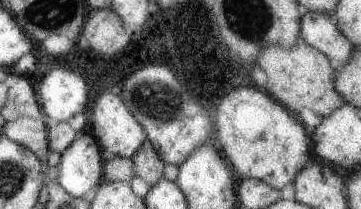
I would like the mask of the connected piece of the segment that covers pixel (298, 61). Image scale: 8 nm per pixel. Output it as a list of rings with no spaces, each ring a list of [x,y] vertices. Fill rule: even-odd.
[[[300,40],[290,49],[284,49],[280,45],[263,47],[256,63],[267,75],[264,91],[292,114],[310,109],[323,118],[332,115],[332,111],[336,111],[344,103],[341,95],[334,89],[335,69],[330,65],[328,56],[304,40]]]

